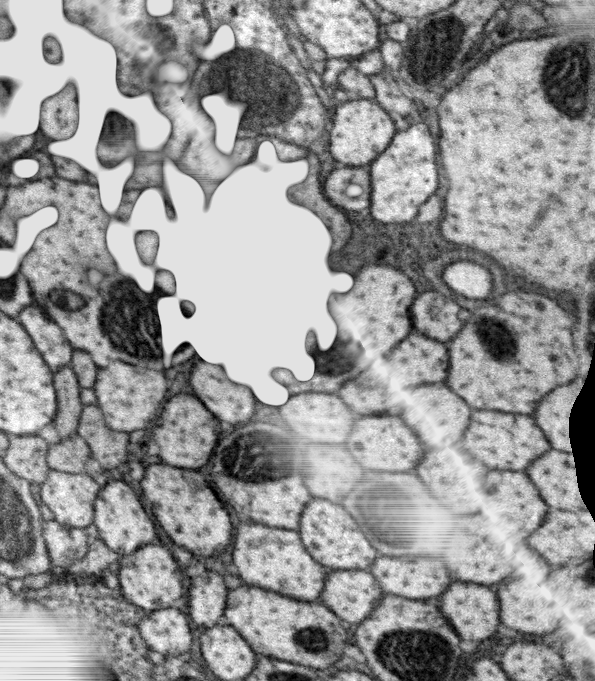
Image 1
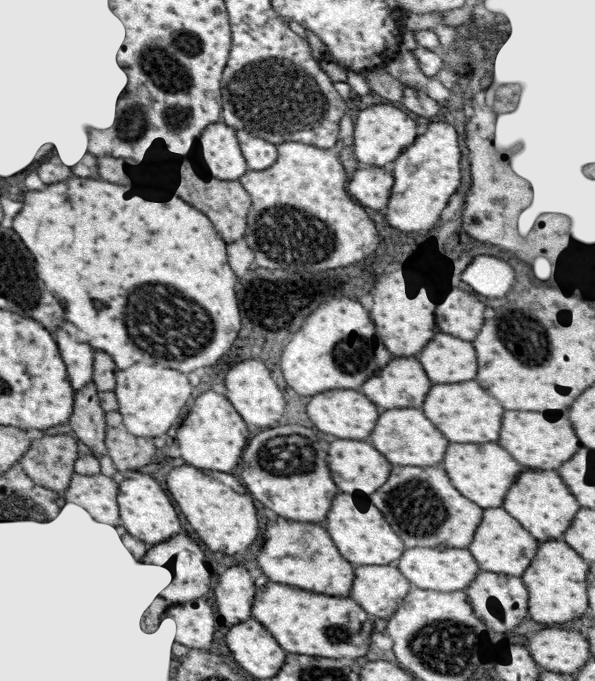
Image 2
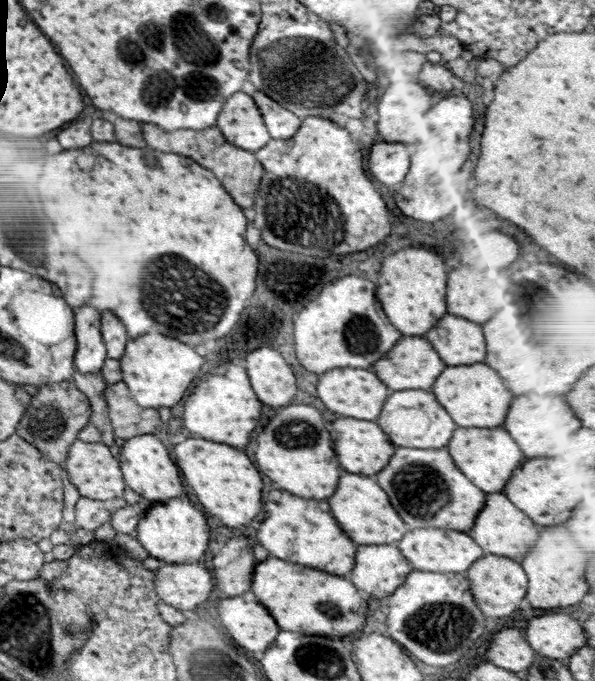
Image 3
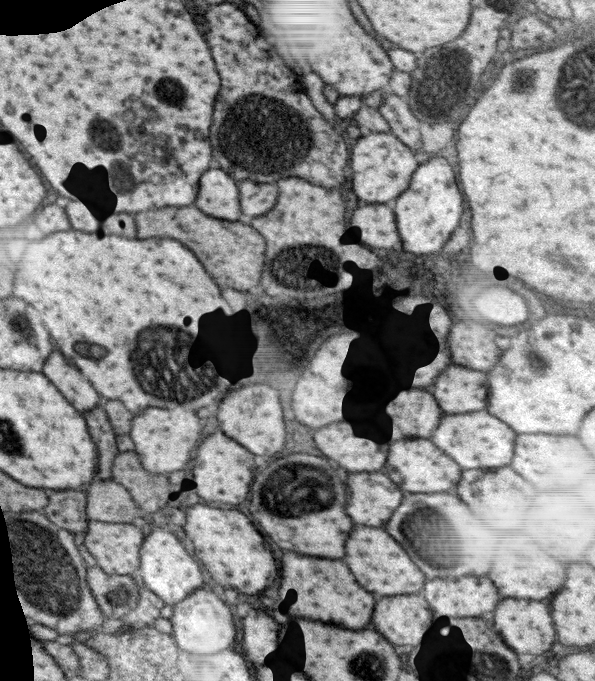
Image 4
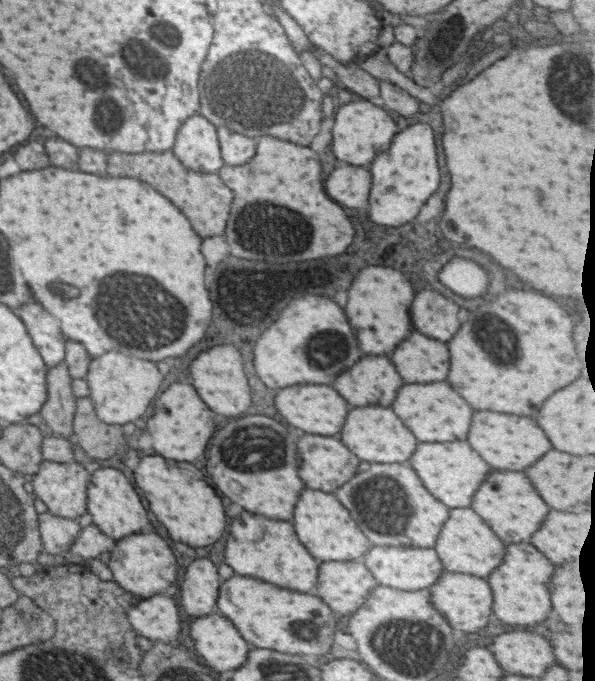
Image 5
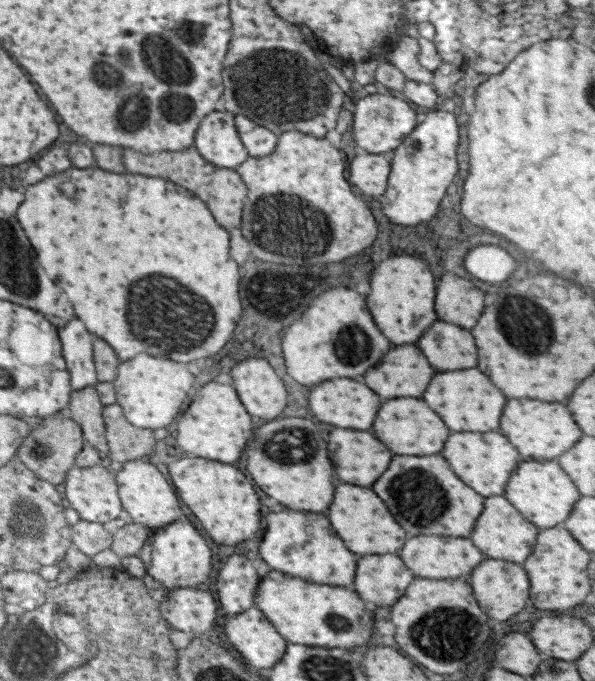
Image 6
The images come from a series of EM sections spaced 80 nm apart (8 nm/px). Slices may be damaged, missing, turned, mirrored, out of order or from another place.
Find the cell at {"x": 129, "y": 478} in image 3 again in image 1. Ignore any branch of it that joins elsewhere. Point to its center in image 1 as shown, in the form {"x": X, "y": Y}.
{"x": 118, "y": 519}

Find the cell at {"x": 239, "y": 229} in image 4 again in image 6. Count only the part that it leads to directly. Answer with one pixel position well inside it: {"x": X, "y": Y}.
{"x": 224, "y": 193}

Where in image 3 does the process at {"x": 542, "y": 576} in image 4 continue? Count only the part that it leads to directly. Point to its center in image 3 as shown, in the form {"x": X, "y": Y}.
{"x": 501, "y": 529}

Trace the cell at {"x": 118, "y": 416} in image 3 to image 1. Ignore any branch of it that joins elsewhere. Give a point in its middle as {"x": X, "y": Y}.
{"x": 109, "y": 447}

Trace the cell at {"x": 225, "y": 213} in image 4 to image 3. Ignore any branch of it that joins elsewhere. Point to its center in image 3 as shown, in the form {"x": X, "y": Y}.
{"x": 239, "y": 121}

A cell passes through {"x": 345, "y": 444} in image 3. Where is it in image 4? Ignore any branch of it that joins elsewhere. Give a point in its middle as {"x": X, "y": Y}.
{"x": 372, "y": 498}

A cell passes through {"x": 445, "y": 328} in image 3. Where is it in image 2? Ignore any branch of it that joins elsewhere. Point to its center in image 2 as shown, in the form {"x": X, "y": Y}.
{"x": 444, "y": 359}

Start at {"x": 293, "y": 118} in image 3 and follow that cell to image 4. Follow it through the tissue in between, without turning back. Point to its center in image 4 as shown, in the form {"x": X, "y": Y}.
{"x": 255, "y": 199}

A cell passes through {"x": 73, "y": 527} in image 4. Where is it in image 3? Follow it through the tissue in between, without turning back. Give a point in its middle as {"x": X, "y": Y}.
{"x": 59, "y": 410}

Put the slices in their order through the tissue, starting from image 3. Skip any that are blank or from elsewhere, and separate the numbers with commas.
3, 6, 2, 5, 1, 4

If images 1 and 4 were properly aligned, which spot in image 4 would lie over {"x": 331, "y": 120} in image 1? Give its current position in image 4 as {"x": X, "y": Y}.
{"x": 348, "y": 157}

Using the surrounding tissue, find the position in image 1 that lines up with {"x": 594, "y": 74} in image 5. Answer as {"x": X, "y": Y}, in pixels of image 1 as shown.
{"x": 589, "y": 73}

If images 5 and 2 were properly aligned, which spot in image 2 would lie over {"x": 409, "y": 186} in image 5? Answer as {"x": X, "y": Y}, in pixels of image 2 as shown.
{"x": 435, "y": 188}

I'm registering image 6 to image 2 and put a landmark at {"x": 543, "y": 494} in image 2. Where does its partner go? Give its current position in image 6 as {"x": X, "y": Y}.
{"x": 548, "y": 483}

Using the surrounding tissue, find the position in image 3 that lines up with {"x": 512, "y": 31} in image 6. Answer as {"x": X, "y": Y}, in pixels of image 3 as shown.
{"x": 536, "y": 20}

